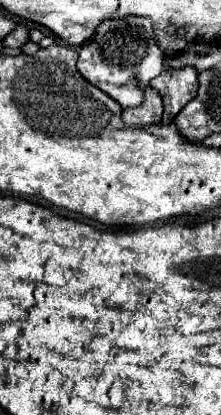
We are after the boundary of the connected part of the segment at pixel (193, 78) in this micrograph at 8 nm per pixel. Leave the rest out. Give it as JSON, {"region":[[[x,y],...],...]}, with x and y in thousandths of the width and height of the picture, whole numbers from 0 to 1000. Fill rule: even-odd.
{"region":[[[873,159],[828,164],[756,164],[729,183],[683,193],[683,212],[701,212],[747,251],[738,270],[738,299],[774,299],[783,284],[810,275],[810,265],[882,236],[882,222],[900,217],[891,198],[900,173]]]}

